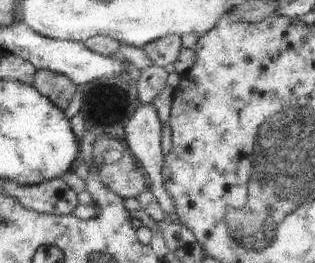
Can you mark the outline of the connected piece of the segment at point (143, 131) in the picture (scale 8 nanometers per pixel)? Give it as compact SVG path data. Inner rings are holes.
M140 104L135 113L128 120L128 125L126 126L125 135L123 137L123 144L131 151L138 166L143 170L149 183L148 190L156 197L163 213L169 215L174 223L176 223L179 221L178 212L173 199L170 197L170 194L166 191L163 184L162 164L165 157L162 154L162 147L160 146L162 137L161 127L162 125L154 105Z

